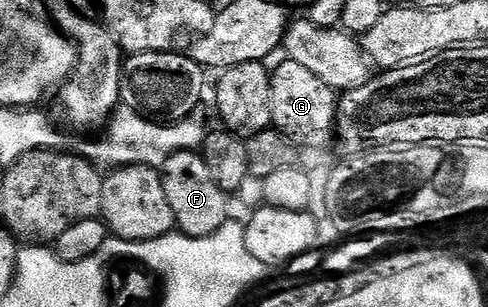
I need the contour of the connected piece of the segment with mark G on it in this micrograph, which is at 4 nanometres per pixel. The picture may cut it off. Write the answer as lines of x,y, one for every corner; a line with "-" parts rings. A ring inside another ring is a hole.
287,59
272,74
272,124
293,141
308,149
324,149
333,144
336,132
337,90
332,89
314,71
306,71
302,63
294,63

